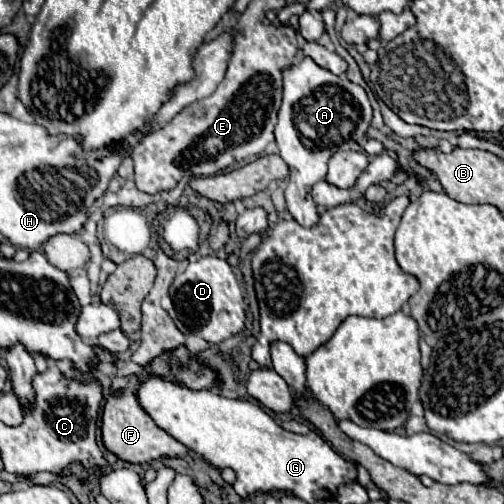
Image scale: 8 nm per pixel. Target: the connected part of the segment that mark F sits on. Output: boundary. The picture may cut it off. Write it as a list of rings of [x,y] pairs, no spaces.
[[[146,374],[114,378],[110,394],[104,404],[104,412],[102,412],[102,442],[104,442],[104,446],[114,456],[118,456],[120,460],[130,462],[130,464],[148,464],[162,456],[176,458],[176,456],[182,456],[188,452],[188,448],[184,444],[180,444],[170,434],[160,430],[152,422],[152,418],[140,408],[138,400],[136,400],[136,388],[144,376]]]

